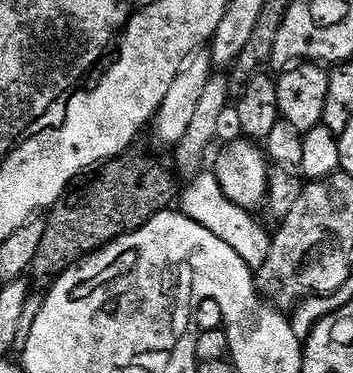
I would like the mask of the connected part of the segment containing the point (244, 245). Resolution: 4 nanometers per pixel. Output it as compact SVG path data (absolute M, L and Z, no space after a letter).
M206 170L198 174L189 184L191 184L182 200L181 211L188 218L194 220L210 232L214 236L218 236L220 240L228 243L230 248L234 248L234 252L246 260L246 264L253 270L258 270L270 256L270 248L272 247L271 233L269 234L254 220L255 215L244 210L240 205L234 204L222 191L222 186L217 180L217 176L213 171Z

